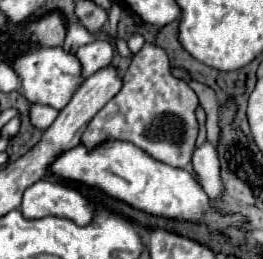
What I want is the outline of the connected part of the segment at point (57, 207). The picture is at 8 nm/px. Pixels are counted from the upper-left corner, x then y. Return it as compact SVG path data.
M40 180L26 188L20 212L24 214L24 218L58 216L68 218L78 226L86 226L94 222L96 206L74 188Z

